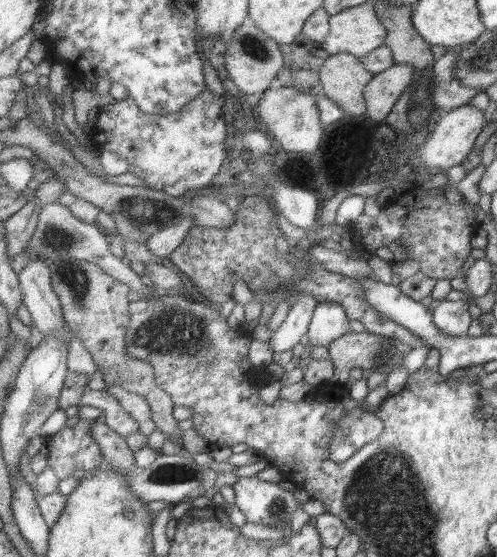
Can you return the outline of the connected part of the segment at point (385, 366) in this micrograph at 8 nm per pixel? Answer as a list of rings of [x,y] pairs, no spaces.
[[[351,330],[340,335],[337,340],[331,342],[327,347],[330,361],[333,363],[334,369],[332,376],[329,378],[329,383],[344,383],[349,382],[347,373],[351,368],[360,368],[364,373],[383,372],[389,374],[393,368],[402,366],[403,356],[412,349],[397,340],[385,338],[377,334],[371,334],[369,331],[353,332]]]

